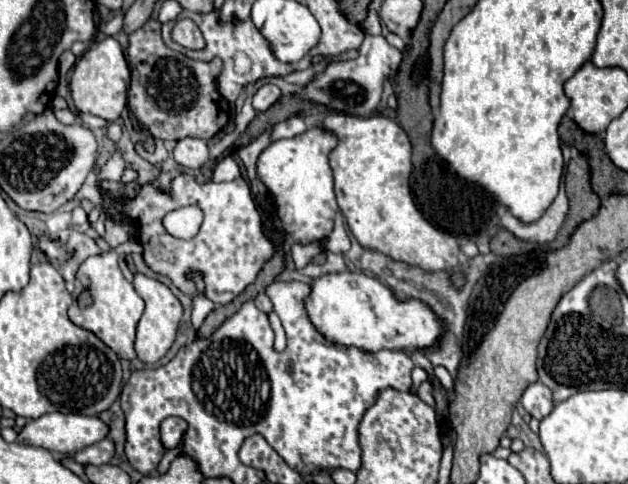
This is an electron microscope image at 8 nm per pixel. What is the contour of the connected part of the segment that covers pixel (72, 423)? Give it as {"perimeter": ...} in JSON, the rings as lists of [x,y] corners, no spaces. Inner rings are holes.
{"perimeter":[[[47,413],[39,419],[27,421],[25,427],[17,433],[17,443],[23,445],[35,445],[43,447],[51,453],[73,453],[73,449],[83,449],[85,445],[93,445],[101,441],[101,437],[107,437],[107,425],[99,417],[87,417],[87,415],[77,415],[77,413]]]}

